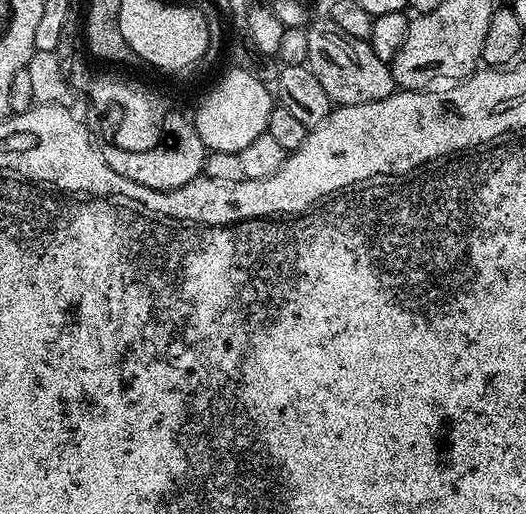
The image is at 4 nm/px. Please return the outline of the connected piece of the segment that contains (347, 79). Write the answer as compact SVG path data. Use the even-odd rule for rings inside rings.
M329 19L314 21L306 26L309 35L309 59L306 66L313 71L313 75L317 75L317 83L325 87L325 95L329 95L332 103L336 106L373 103L396 92L390 64L373 55L370 41L345 35L345 31L341 31L341 27Z

